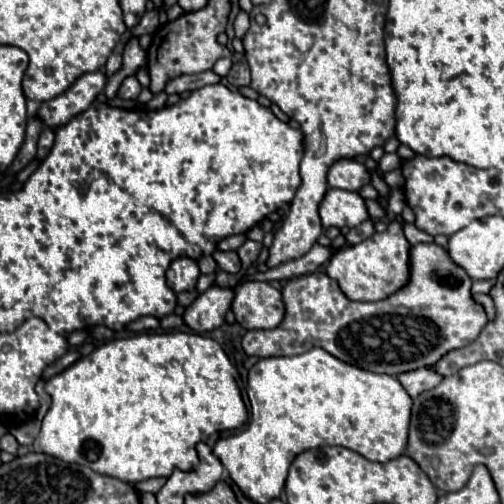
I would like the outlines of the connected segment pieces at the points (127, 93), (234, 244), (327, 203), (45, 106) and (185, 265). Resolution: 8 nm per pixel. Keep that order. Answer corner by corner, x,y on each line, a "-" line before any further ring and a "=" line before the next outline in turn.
129,76
129,78
123,80
123,84
121,84
117,96
123,98
123,100
135,100
135,98
139,96
141,88
143,88
143,86
137,82
137,78
135,78
135,76
=
239,234
239,236
229,236
225,240
221,240
221,244
217,244
219,250
237,250
243,242
245,242
245,234
=
329,188
329,192
321,202
319,214
321,214
323,228
329,226
353,228
369,218
365,200
357,192
347,192
339,188
=
103,70
89,72
81,76
67,92
61,96
55,96
49,102
43,102
41,108
37,110
37,116
43,120
43,124
57,128
67,124
77,112
83,112
89,108
89,104
97,98
97,94
105,88
107,76
=
183,256
171,262
171,266
167,268
167,284
175,290
175,292
183,292
183,290
193,290
199,278
199,266
195,260

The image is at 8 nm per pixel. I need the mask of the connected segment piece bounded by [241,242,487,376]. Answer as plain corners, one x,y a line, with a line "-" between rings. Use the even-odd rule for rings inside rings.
435,242
413,244
409,248
409,282
395,294
381,302
353,302
349,300
339,284
325,272
313,272
299,278
287,280
281,290
281,302
285,306
285,316
277,328
271,330
249,330
243,336
243,350
249,356
295,356
307,352
313,346
321,346
335,358
343,362
353,362
369,372
381,372
397,376
409,370
437,364
447,352
457,350
473,342
481,328
487,324
487,314
481,304
473,300
469,274
457,266
447,250

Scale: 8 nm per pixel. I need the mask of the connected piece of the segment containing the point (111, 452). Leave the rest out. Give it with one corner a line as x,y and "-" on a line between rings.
145,332
145,334
137,334
137,336
127,336
127,338
117,338
111,340
103,346
99,346
97,350
93,350
89,356
77,360
75,364
71,364
67,370
59,372
57,376
49,378
45,384
47,394
51,396
51,408
45,414
42,420
39,436
33,443
33,449
43,454
49,454
53,458
59,458
67,464
79,464
79,466
87,466
91,470
95,470
97,474
103,476
111,476
111,478
119,478
127,484
135,484
147,478
159,478
165,476
169,478
173,474
173,470
195,470
199,466
199,458
195,452
195,446
199,442
205,442
211,434
221,432
221,430
235,430
241,428
248,419
248,411
243,402
241,390
237,385
240,375
236,367
229,362
227,354
223,352
223,348
207,338
207,336
199,336
199,334
189,334
189,332

